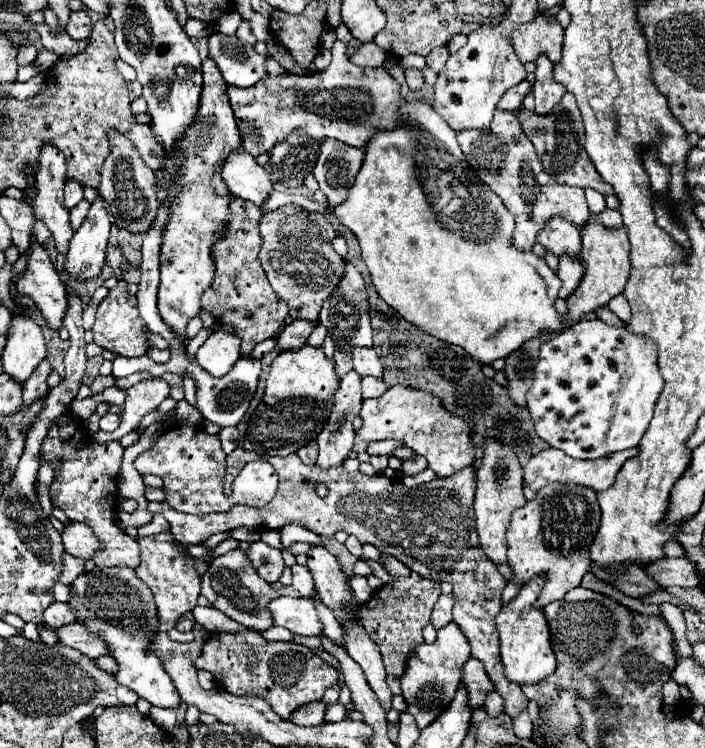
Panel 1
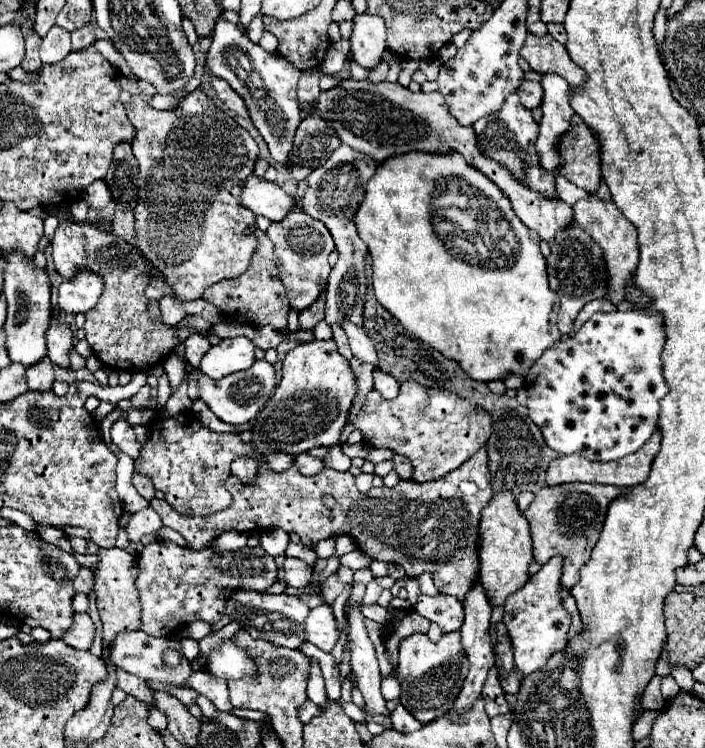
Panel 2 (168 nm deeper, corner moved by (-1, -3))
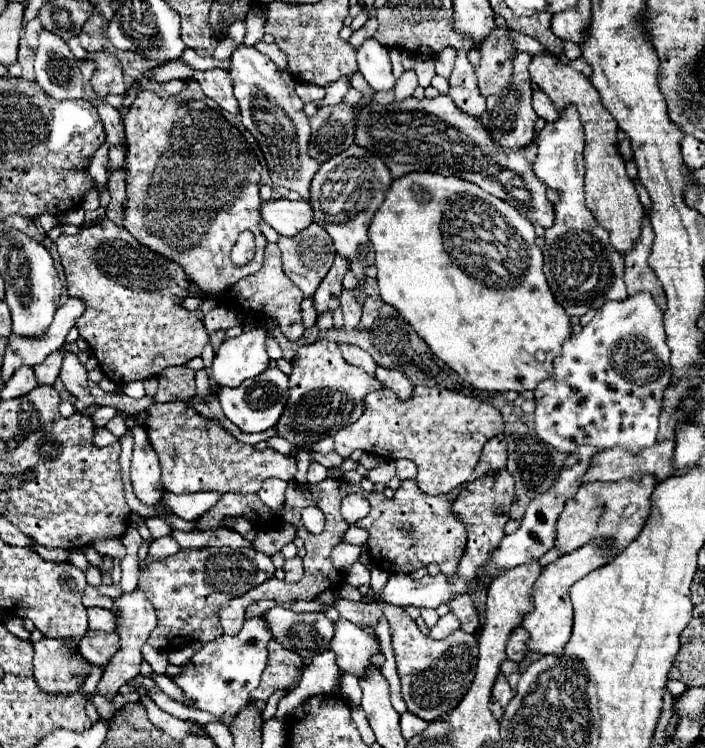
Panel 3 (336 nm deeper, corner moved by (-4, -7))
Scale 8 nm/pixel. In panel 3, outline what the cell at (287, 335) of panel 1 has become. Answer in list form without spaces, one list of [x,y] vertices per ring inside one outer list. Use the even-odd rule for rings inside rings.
[[[336,254],[336,260],[334,260],[330,272],[324,276],[318,290],[314,292],[314,302],[316,302],[318,314],[338,308],[340,292],[342,292],[342,278],[346,272],[348,272],[348,260],[340,254]]]

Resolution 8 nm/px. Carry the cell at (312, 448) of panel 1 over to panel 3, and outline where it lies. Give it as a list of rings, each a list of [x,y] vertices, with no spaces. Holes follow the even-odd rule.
[[[312,462],[310,464],[310,468],[308,468],[308,482],[310,484],[316,484],[316,482],[320,482],[320,480],[324,480],[326,478],[326,468],[324,466],[320,466],[318,462]]]

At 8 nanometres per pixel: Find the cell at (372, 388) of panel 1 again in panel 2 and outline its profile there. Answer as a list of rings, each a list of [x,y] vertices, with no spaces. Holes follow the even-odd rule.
[[[375,370],[375,372],[373,372],[373,378],[375,378],[375,390],[377,390],[383,398],[395,398],[395,396],[397,396],[397,392],[399,392],[399,382],[397,382],[393,376],[389,376],[389,374],[381,372],[381,370]]]

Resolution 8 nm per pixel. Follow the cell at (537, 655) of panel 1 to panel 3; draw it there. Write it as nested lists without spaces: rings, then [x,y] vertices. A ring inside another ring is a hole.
[[[592,540],[590,544],[560,556],[556,562],[548,564],[542,568],[540,578],[534,584],[534,612],[530,612],[528,616],[524,616],[522,626],[530,632],[530,640],[528,640],[528,648],[532,652],[542,652],[542,654],[560,654],[566,646],[566,642],[570,640],[572,634],[572,602],[570,602],[570,588],[574,582],[578,582],[580,578],[584,578],[588,572],[608,564],[616,554],[610,552],[612,548],[612,540]]]

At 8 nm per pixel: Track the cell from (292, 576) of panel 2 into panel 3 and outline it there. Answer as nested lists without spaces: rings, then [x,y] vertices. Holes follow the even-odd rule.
[[[296,556],[296,558],[292,558],[292,560],[286,560],[286,562],[284,562],[284,572],[286,572],[286,580],[288,580],[288,582],[300,580],[300,576],[304,574],[304,570],[302,570],[302,558]]]

